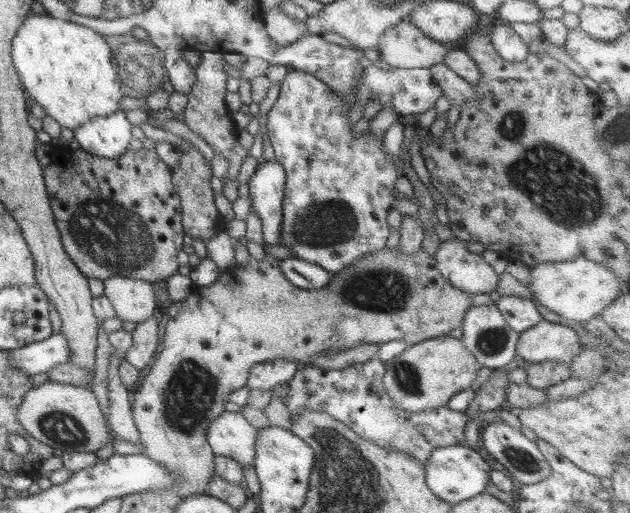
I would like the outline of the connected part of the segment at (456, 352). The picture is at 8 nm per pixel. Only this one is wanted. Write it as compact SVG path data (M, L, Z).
M435 337L407 346L396 357L384 362L383 384L398 408L425 412L444 407L456 393L471 387L481 365L460 339Z

